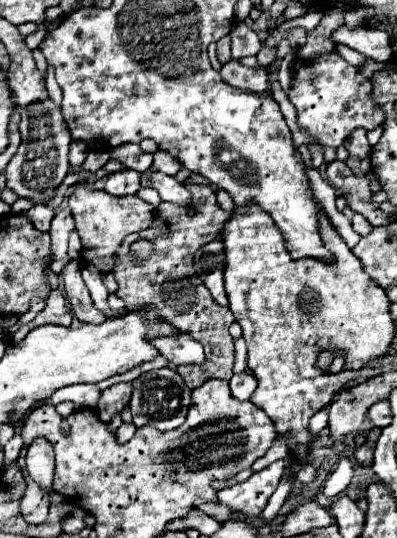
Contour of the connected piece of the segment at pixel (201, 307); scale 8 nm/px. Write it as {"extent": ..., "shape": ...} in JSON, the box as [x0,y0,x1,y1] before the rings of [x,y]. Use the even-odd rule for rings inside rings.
{"extent":[158,287,234,389],"shape":[[[194,287],[194,299],[182,299],[182,311],[176,311],[166,305],[166,311],[158,311],[158,317],[164,321],[170,321],[174,327],[190,333],[194,339],[198,339],[204,345],[206,361],[202,365],[178,365],[178,375],[186,381],[190,389],[200,387],[208,379],[230,379],[232,377],[232,367],[234,367],[234,339],[228,333],[230,323],[234,321],[232,311],[228,307],[220,307],[208,293],[206,287]]]}

